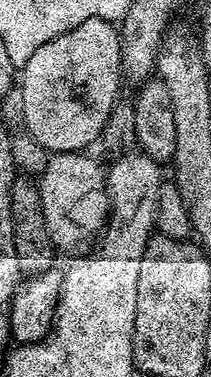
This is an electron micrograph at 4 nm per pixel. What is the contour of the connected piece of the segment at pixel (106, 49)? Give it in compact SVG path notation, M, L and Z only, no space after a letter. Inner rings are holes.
M86 18L66 34L38 46L30 62L26 62L18 76L18 86L22 90L22 110L24 111L23 127L49 153L84 152L87 144L101 139L106 126L106 118L112 107L118 103L122 81L120 66L120 33L117 25L102 18Z

